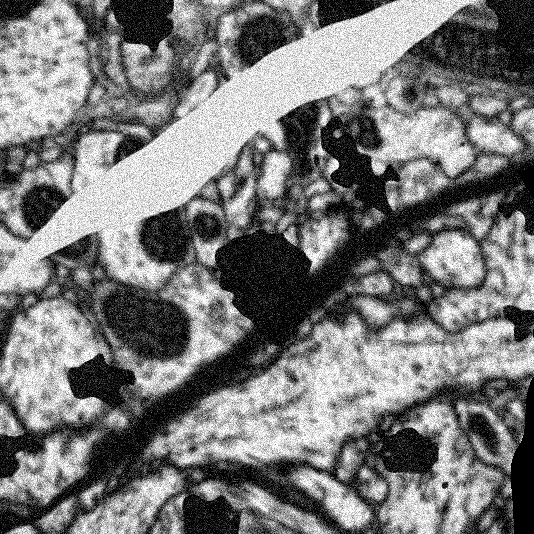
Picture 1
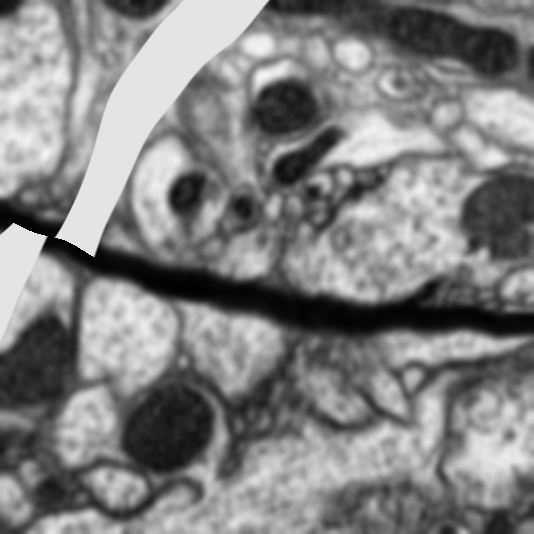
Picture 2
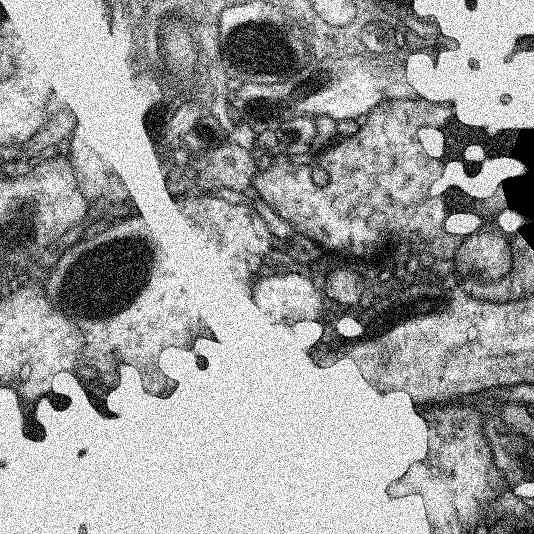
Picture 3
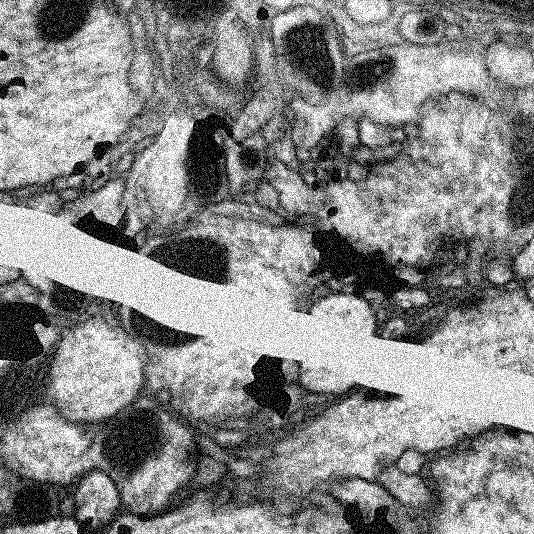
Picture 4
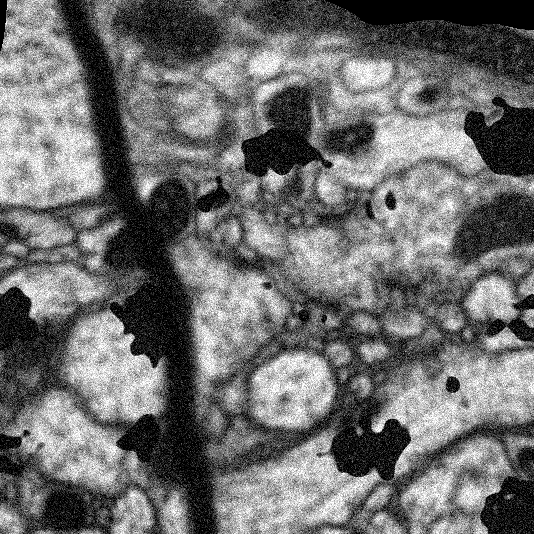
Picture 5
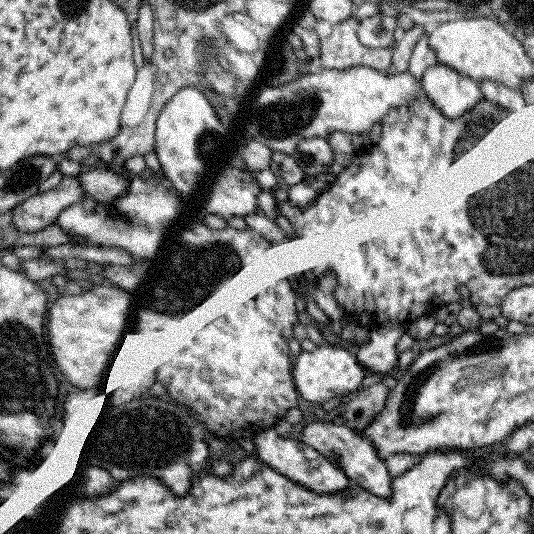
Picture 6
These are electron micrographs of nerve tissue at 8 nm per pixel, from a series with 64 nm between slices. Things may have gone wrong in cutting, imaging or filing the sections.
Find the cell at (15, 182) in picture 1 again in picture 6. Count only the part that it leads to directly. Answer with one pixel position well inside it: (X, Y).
(155, 212)

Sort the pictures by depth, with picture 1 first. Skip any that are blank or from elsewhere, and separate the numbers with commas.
1, 5, 4, 3, 2, 6

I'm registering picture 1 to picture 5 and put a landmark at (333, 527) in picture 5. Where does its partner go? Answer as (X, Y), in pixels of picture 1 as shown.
(315, 468)

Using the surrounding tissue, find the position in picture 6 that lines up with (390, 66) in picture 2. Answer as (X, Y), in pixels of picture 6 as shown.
(372, 17)

